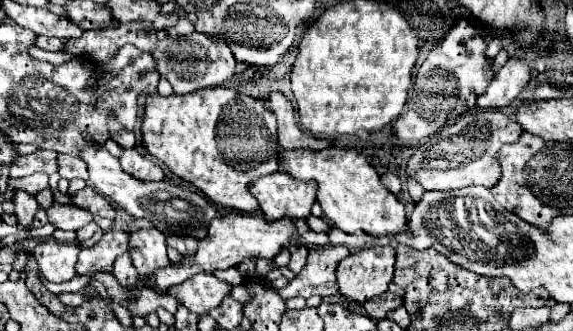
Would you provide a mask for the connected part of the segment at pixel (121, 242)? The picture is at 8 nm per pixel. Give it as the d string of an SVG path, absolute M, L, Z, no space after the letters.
M110 230L92 248L82 250L76 262L78 276L94 276L96 272L112 272L114 260L128 252L128 232Z

